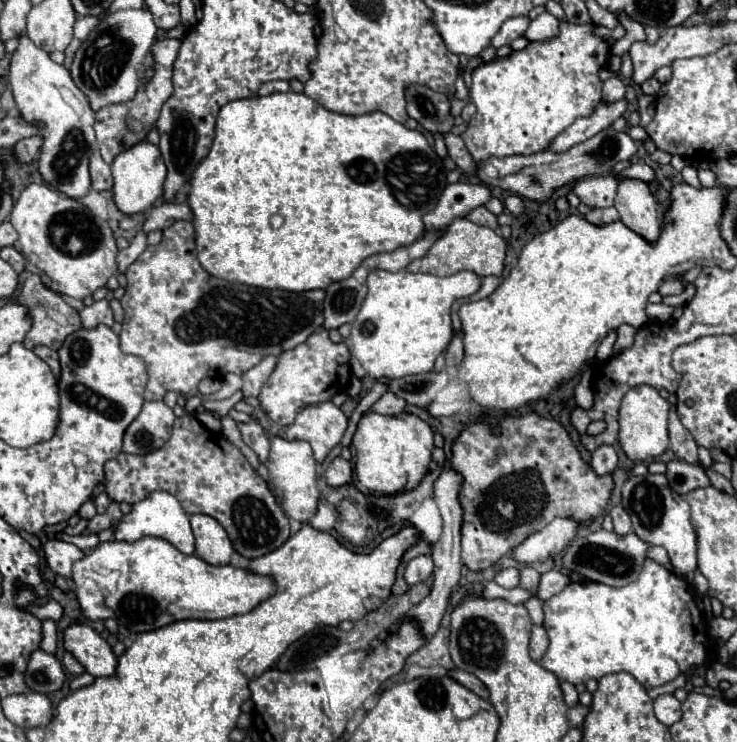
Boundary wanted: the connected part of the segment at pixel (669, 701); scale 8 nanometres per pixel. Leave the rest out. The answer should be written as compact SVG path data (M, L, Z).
M670 694L658 696L658 698L654 700L654 714L656 714L656 718L658 718L662 724L672 726L674 722L678 722L678 720L682 718L680 702L678 702L674 696L670 696Z

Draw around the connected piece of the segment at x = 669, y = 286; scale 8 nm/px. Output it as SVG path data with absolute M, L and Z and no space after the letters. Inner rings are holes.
M666 280L666 282L662 282L658 292L662 296L670 296L670 294L680 294L682 290L684 290L684 284L680 280Z

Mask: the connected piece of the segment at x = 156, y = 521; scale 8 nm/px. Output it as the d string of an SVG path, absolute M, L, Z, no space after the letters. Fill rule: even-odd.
M152 492L144 500L132 504L132 510L122 516L122 520L118 522L116 532L114 532L114 540L124 540L124 542L136 542L144 536L164 538L172 546L176 546L180 552L194 554L194 534L192 534L188 516L182 510L180 502L168 492Z

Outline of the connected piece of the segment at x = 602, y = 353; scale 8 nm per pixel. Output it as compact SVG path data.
M611 330L609 334L600 342L597 350L597 358L601 362L609 360L613 356L613 345L616 341L616 330Z

